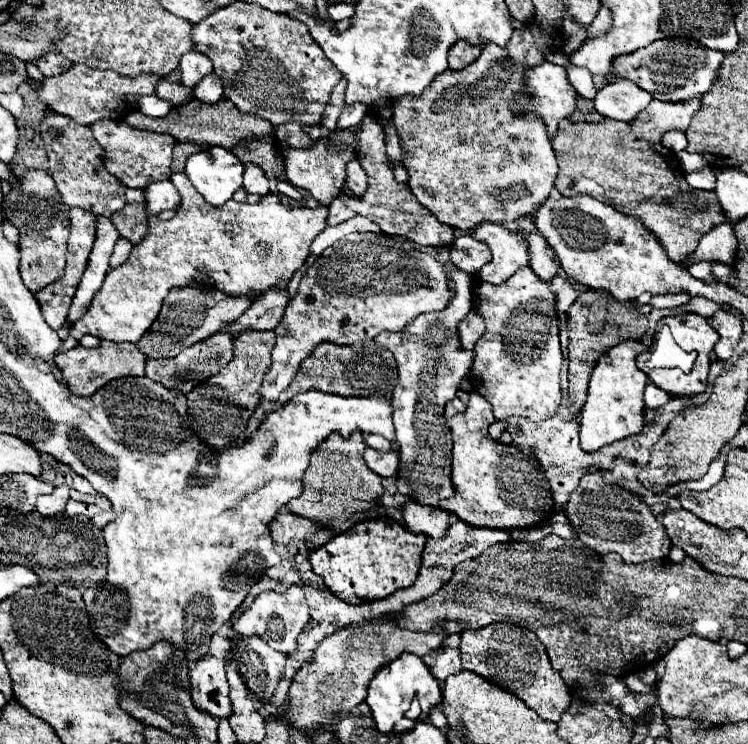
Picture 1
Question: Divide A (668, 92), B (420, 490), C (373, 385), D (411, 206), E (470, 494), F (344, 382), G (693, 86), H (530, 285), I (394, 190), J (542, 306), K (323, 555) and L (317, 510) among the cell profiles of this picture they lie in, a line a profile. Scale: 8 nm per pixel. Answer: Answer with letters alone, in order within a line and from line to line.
A G
B
C F
D I
E
H J
K
L

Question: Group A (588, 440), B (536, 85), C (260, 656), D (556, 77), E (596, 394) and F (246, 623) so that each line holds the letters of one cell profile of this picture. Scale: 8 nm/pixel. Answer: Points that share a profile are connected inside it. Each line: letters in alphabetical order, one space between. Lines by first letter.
A E
B D
C
F

